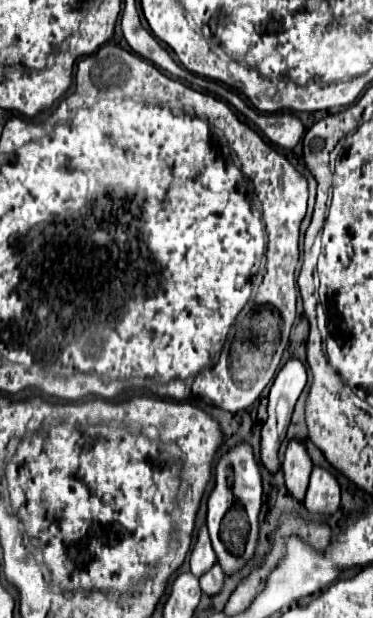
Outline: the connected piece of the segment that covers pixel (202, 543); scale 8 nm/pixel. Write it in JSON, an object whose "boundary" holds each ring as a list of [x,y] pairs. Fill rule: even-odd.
{"boundary":[[[203,526],[199,536],[197,536],[197,542],[191,550],[191,572],[201,578],[207,570],[211,570],[211,566],[215,564],[215,552],[211,548],[211,540],[209,540],[209,534],[207,534],[207,528]]]}

